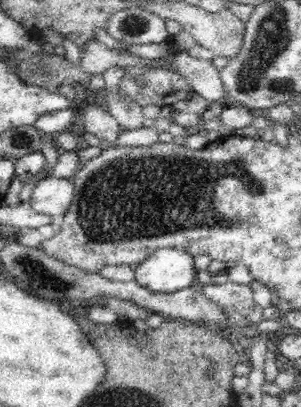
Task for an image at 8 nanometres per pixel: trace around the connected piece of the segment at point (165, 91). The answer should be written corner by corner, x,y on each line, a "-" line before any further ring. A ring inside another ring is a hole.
150,66
124,68
123,78
117,88
140,107
146,105
170,107
182,99
192,99
196,94
182,74
174,73
174,70
154,69
-
142,74
147,79
145,87
138,86
134,80

